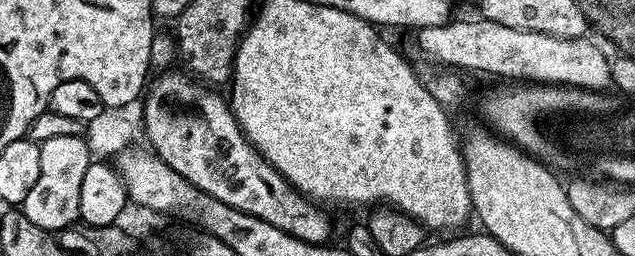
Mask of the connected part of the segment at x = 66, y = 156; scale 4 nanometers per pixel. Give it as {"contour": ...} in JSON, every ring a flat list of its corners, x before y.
{"contour":[[58,135,55,139,39,142,42,155,38,179,30,195,26,195,22,212,30,223,49,231,67,229,80,221,78,203,82,200,82,178,86,176,86,167,92,164,94,156,88,149,83,136]]}

